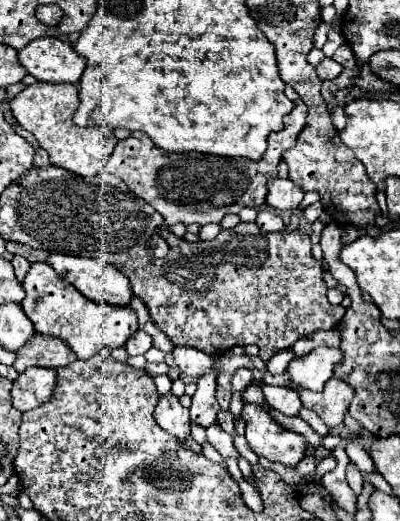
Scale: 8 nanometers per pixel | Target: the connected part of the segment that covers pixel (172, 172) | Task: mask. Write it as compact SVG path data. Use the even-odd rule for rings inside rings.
M297 100L295 110L283 120L285 128L269 136L269 148L259 164L241 164L241 160L229 158L225 164L225 158L205 156L199 152L165 152L155 148L145 134L133 132L127 140L119 140L105 170L119 176L135 196L143 198L159 214L163 214L169 226L177 222L197 222L199 226L221 222L229 212L239 212L243 206L259 208L263 204L267 194L267 180L277 178L277 164L281 160L281 154L295 146L297 136L305 126L305 116L307 106ZM229 188L233 188L233 192L229 192Z

